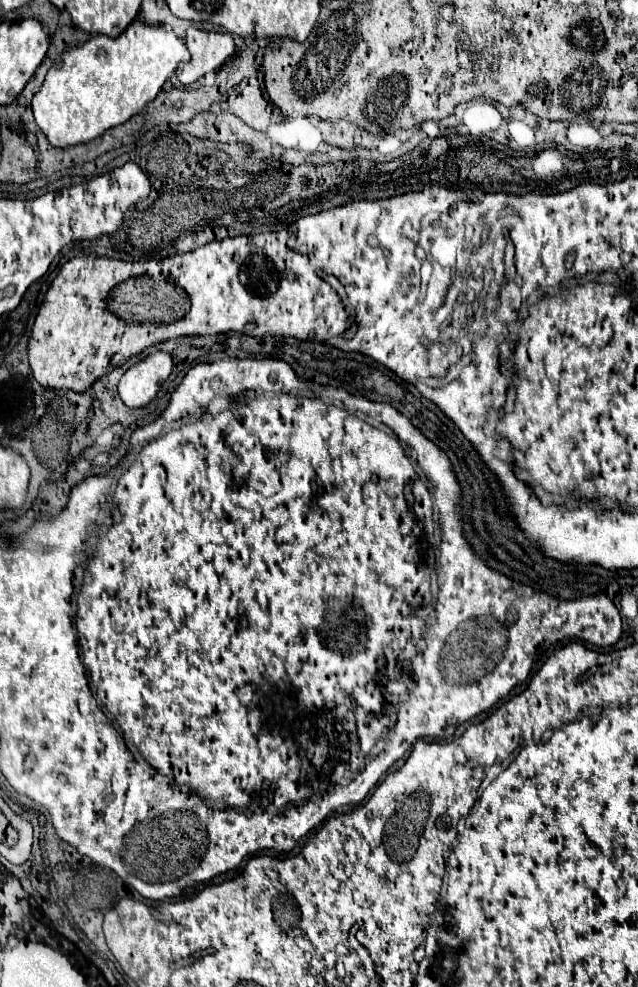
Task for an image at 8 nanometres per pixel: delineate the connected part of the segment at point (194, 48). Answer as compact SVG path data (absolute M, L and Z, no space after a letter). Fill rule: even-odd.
M189 28L185 44L191 52L189 64L179 64L175 76L181 84L193 84L197 78L219 70L233 54L233 38L223 32L205 32Z

